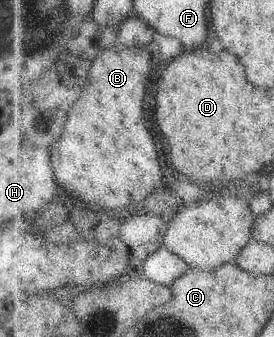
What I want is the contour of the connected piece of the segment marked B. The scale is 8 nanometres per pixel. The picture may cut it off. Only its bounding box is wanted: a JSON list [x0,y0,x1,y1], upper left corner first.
[51,44,162,215]

